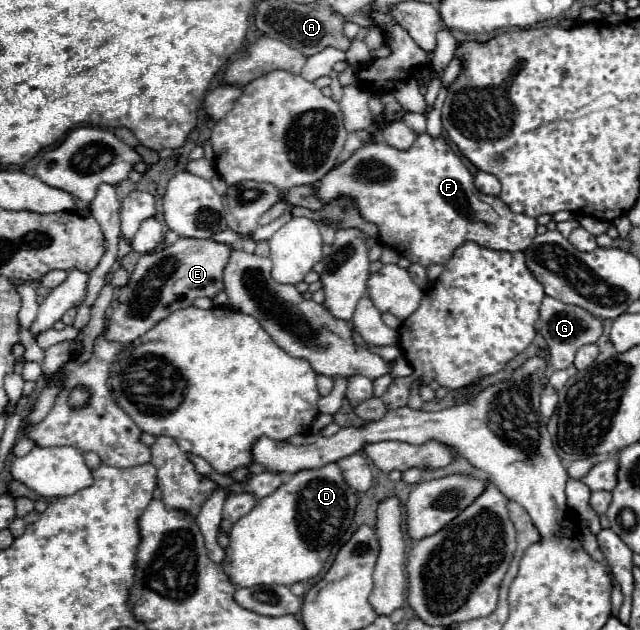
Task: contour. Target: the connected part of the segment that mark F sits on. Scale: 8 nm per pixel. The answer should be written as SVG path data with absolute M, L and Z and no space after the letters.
M420 134L410 150L396 150L386 144L364 144L356 150L342 166L332 168L318 186L318 200L324 204L334 196L350 196L356 200L360 214L374 222L380 228L380 240L394 248L398 254L408 258L410 262L430 266L430 264L446 264L454 250L472 240L480 246L518 252L526 250L536 236L536 218L528 218L524 214L512 212L498 196L480 194L474 186L474 178L460 160L458 154L442 138L432 138L428 134Z

